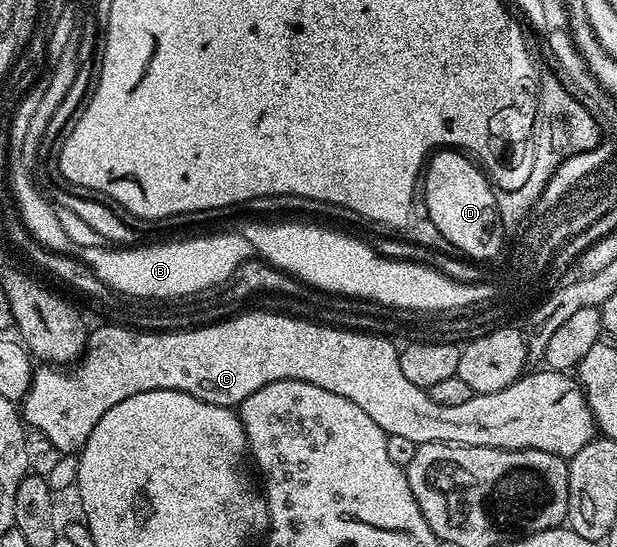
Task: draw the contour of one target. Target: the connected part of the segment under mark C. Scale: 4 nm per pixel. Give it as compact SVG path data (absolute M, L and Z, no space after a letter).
M241 312L235 317L229 317L226 321L220 321L217 325L207 325L201 329L188 329L185 333L142 333L139 329L115 323L100 325L97 329L93 328L88 334L88 344L85 345L84 352L80 354L75 363L69 364L67 367L40 367L44 369L37 368L33 372L32 386L22 402L23 420L31 428L33 425L57 449L57 454L72 455L84 448L86 439L90 435L90 431L94 431L98 419L102 419L102 415L106 415L106 411L110 411L110 407L122 403L122 399L126 399L130 395L138 395L155 389L169 389L170 391L189 393L206 403L238 407L247 397L254 395L254 391L258 391L270 383L305 381L322 387L322 391L334 391L334 395L342 395L346 399L350 399L350 403L362 407L362 411L366 411L366 415L370 415L370 419L374 419L374 423L378 423L378 427L382 427L382 431L388 436L402 435L403 438L412 439L416 446L425 445L426 443L446 443L447 445L481 445L482 447L494 447L495 449L537 449L538 451L550 451L550 455L558 455L559 457L570 459L578 451L582 451L582 447L586 447L586 443L590 443L598 435L596 420L590 411L588 400L584 397L584 391L580 388L580 382L576 380L575 376L559 369L540 367L537 368L540 369L537 373L525 372L514 384L502 391L477 393L470 399L466 399L466 403L455 407L442 407L442 403L434 403L434 399L430 399L426 389L418 387L414 383L410 383L410 379L406 379L406 374L402 371L402 363L400 362L400 349L397 346L392 346L387 341L389 339L387 336L375 333L352 333L349 329L321 325L299 315L287 317L284 313L243 313Z

